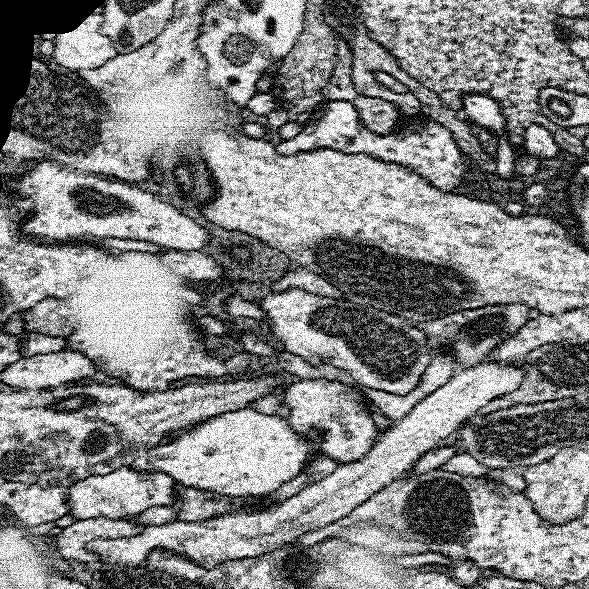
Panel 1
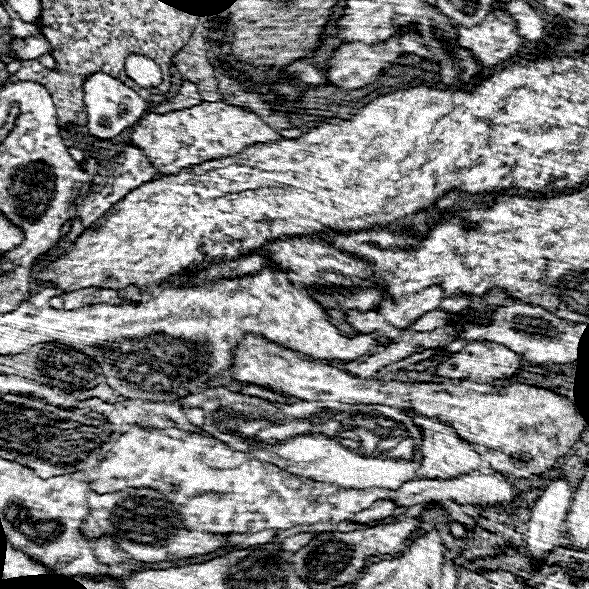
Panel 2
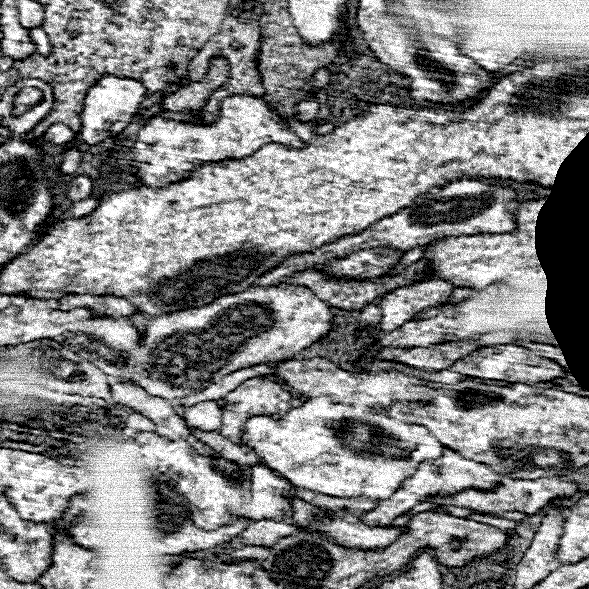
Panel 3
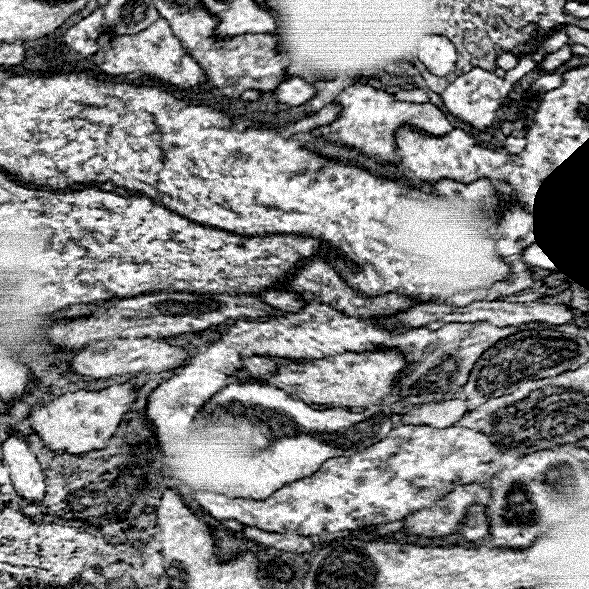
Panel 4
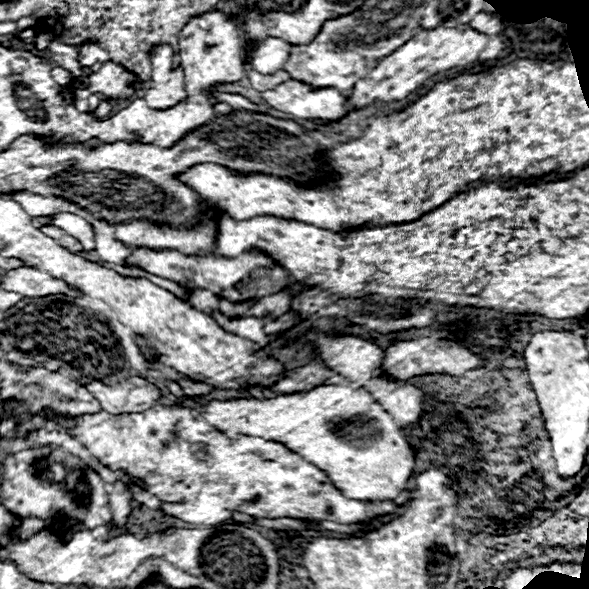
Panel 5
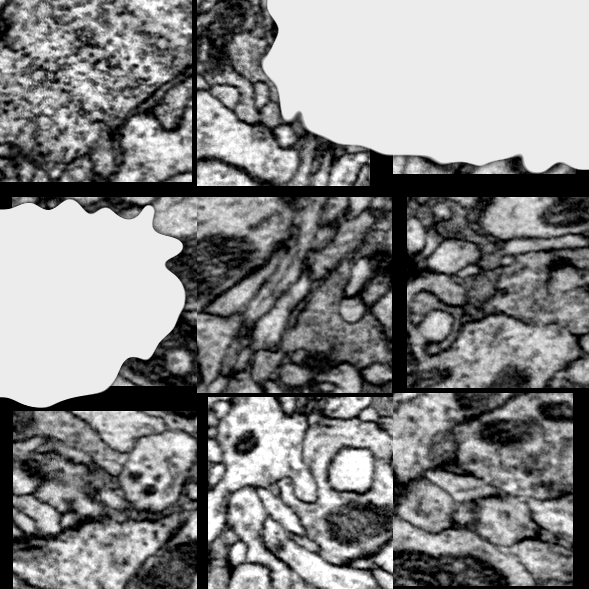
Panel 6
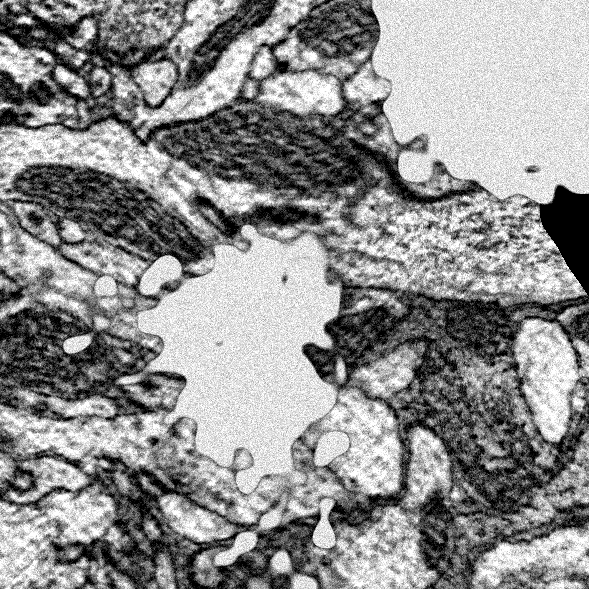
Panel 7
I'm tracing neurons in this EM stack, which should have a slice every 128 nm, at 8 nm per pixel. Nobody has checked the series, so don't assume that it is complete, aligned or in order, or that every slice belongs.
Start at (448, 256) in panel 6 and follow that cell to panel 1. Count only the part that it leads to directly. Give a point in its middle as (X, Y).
(192, 266)

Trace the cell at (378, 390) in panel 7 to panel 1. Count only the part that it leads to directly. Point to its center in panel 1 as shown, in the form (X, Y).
(48, 371)

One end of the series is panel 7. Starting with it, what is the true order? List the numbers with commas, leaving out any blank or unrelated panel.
7, 5, 4, 2, 3, 1, 6

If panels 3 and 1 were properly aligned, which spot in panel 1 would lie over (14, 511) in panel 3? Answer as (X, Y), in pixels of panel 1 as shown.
(574, 511)

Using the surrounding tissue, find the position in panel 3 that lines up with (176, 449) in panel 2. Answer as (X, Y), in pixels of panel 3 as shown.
(179, 440)

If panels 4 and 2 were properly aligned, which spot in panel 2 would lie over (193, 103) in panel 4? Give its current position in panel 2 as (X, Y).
(396, 95)

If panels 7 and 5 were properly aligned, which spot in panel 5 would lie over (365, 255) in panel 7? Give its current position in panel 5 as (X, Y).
(352, 261)

